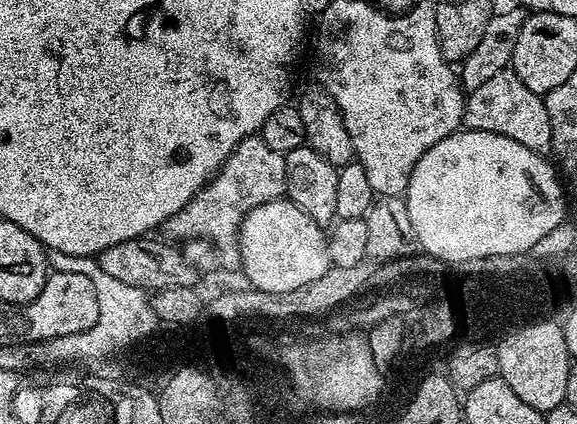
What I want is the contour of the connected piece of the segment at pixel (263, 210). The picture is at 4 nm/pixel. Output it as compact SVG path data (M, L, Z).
M289 198L264 202L243 218L236 233L241 271L249 287L260 291L290 291L320 278L331 268L323 225L317 224Z

